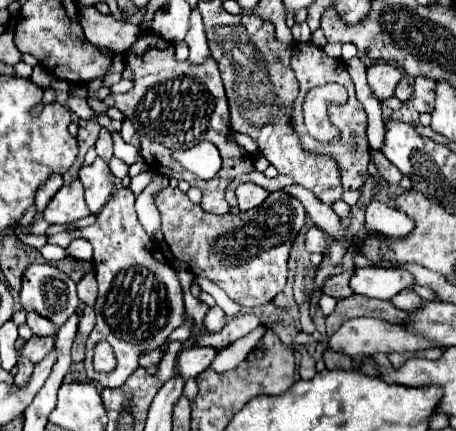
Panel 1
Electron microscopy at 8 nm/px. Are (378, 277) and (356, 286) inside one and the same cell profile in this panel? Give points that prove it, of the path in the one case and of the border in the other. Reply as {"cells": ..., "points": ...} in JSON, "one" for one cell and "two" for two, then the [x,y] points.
{"cells":"one","points":[[367,283]]}

